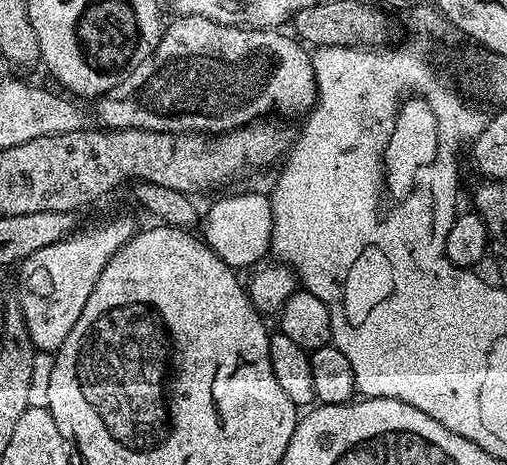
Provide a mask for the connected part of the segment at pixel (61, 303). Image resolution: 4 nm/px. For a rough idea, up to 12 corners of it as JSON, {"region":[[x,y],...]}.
{"region":[[130,218],[21,263],[16,301],[35,351],[56,352]]}

